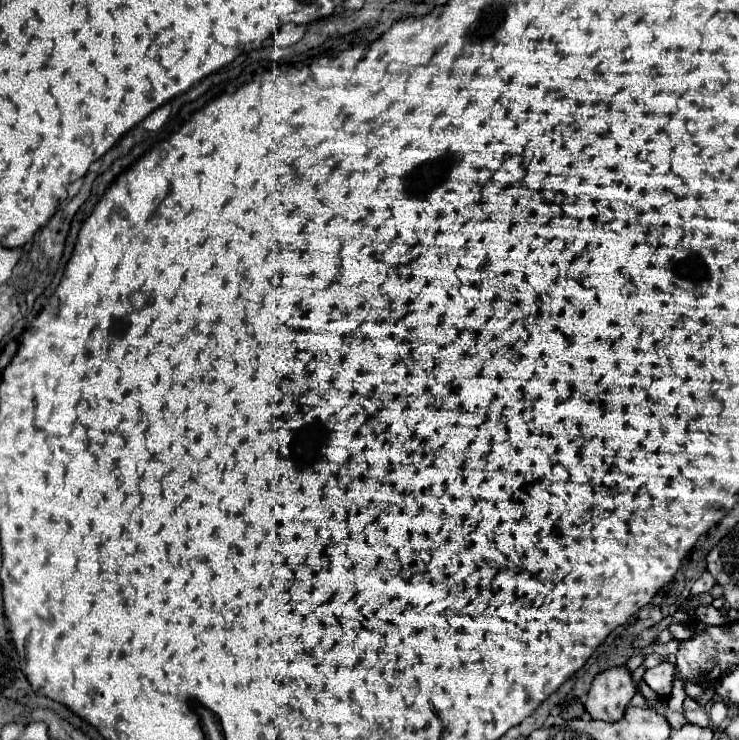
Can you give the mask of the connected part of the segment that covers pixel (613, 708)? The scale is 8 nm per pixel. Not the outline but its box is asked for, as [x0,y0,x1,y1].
[584,665,636,721]

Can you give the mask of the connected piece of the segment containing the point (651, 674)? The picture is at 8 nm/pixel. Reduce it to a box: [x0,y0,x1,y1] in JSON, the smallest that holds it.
[644,661,674,697]

